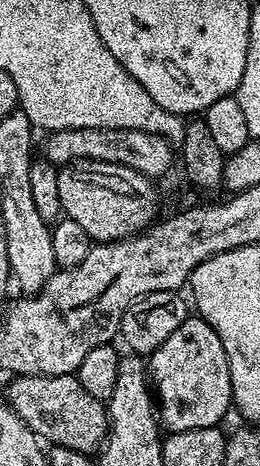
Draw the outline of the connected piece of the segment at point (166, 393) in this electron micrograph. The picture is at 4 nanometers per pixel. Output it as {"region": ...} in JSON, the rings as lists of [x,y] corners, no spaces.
{"region":[[[189,316],[146,362],[150,386],[158,403],[158,418],[165,431],[177,434],[190,428],[220,426],[233,409],[230,364],[218,332],[199,316]]]}

